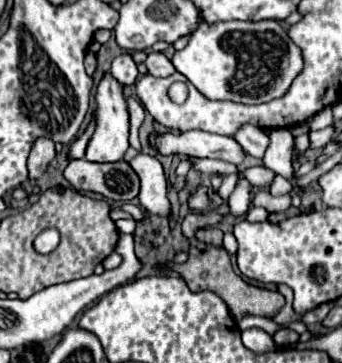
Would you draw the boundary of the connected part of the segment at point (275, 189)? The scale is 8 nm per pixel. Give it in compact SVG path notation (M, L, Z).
M276 177L276 181L274 181L272 187L270 187L270 193L272 193L274 197L288 195L288 193L290 193L290 181L286 181L284 177Z

